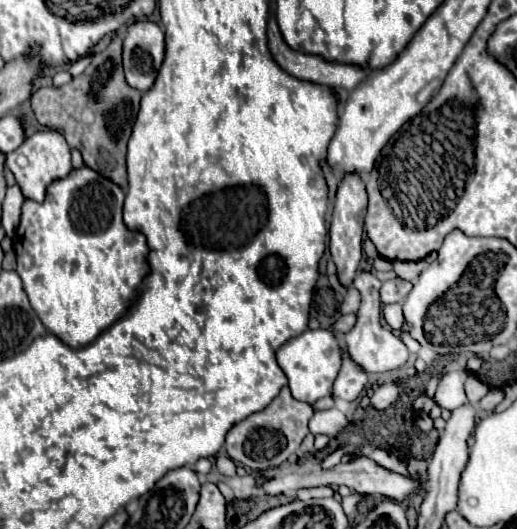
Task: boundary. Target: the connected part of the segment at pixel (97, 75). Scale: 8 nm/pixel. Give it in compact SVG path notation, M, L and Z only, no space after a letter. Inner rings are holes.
M115 37L107 45L107 49L97 53L91 65L71 83L59 89L53 89L53 87L37 89L31 95L31 105L41 125L63 133L67 143L81 151L83 161L87 165L115 179L115 183L119 183L125 189L127 187L125 153L127 153L131 127L137 119L139 99L141 99L141 93L129 87L125 81L123 65L121 65L121 39ZM87 107L91 107L91 115L93 115L93 121L89 121L89 125L83 121L83 111Z

